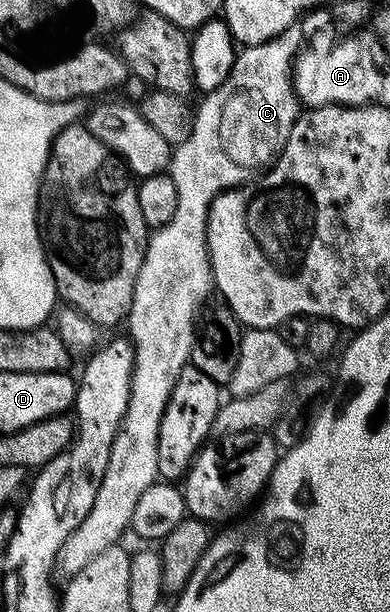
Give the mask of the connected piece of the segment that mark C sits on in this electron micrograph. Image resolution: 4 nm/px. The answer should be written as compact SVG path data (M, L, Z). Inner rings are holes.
M294 23L263 43L244 46L236 54L234 65L224 83L201 97L201 106L198 104L193 114L191 135L187 135L184 143L172 150L171 164L167 172L175 183L175 192L179 195L179 200L175 202L175 215L171 215L171 223L150 232L149 246L145 252L143 267L139 267L139 279L135 279L135 295L131 299L131 311L127 318L127 337L133 342L133 374L127 411L121 421L121 430L113 440L107 459L107 471L103 475L103 483L99 483L95 503L91 503L87 519L83 519L83 523L79 523L75 531L71 531L67 543L63 543L57 556L57 569L65 572L66 578L74 577L76 573L83 571L83 567L87 567L87 563L91 563L91 559L95 559L99 551L107 551L107 547L122 540L125 529L127 533L137 517L139 495L153 488L158 480L157 444L161 417L165 414L169 396L179 375L190 364L195 326L203 309L201 304L208 299L209 292L212 294L215 289L213 268L207 251L209 208L219 194L252 182L260 177L264 170L272 169L283 147L287 147L291 127L299 116L299 102L297 94L293 91L293 68L307 41L307 36L305 37L299 26L300 24Z

